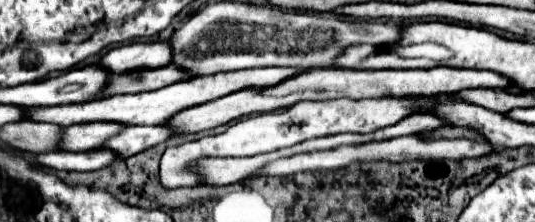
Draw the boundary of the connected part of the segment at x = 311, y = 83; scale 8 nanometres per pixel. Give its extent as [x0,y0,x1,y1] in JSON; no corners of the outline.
[167,68,511,134]

